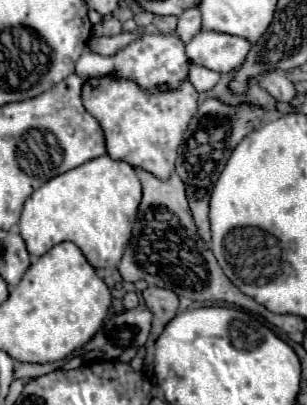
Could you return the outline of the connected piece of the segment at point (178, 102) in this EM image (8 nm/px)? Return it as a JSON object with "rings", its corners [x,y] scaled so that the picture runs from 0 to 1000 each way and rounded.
{"rings":[[[349,183],[329,193],[290,193],[270,207],[264,242],[277,272],[329,306],[349,346],[349,380],[362,390],[407,395],[433,415],[466,415],[518,444],[557,440],[570,425],[570,395],[596,326],[609,321],[648,247],[648,227],[616,193],[603,193],[564,222],[492,232],[420,193]]]}

